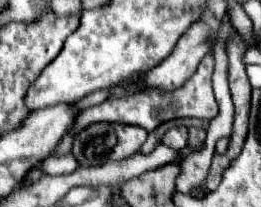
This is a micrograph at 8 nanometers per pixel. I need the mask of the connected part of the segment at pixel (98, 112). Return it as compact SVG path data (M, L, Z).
M208 54L198 70L194 72L192 78L186 80L186 84L182 84L180 88L172 90L172 92L162 92L158 88L140 88L136 92L130 92L130 94L122 94L118 98L110 98L106 100L104 104L100 106L92 106L84 112L80 112L80 116L76 118L74 122L74 128L70 130L70 134L66 134L60 142L60 146L56 148L54 156L62 156L62 154L68 154L72 150L72 140L74 140L74 134L82 128L86 128L86 124L92 124L96 120L106 120L106 122L124 122L124 124L140 124L142 128L148 128L154 130L158 128L162 122L168 122L168 120L174 120L174 118L200 118L200 120L212 120L218 116L218 104L214 100L214 92L212 92L212 70L214 70L214 56Z

